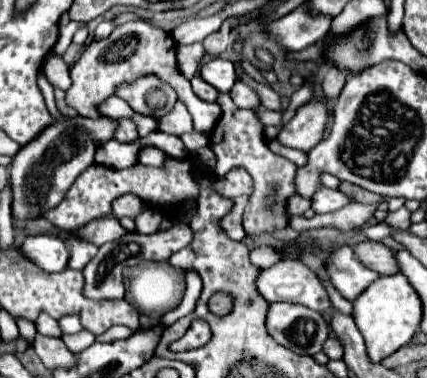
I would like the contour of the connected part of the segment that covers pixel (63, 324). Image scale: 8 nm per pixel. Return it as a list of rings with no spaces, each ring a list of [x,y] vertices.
[[[65,315],[65,317],[61,317],[61,319],[59,319],[59,327],[61,327],[63,335],[83,331],[83,325],[81,325],[81,321],[79,321],[79,315]]]

